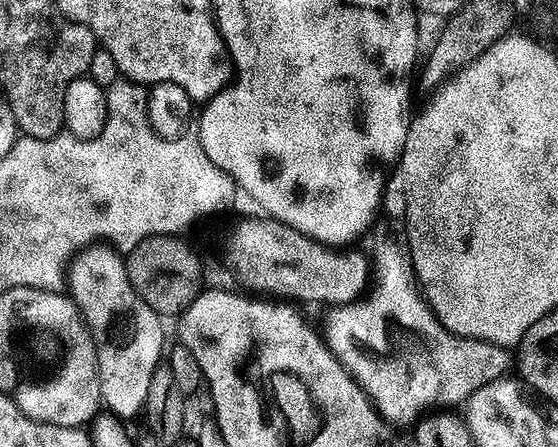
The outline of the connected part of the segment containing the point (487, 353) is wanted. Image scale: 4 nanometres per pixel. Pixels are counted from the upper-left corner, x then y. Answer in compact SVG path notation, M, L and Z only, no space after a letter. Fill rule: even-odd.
M400 236L397 237L381 237L377 241L377 261L375 257L375 265L381 268L381 273L385 278L381 281L381 290L370 299L358 299L351 305L339 305L328 310L329 318L325 321L326 329L323 329L324 336L329 343L330 349L336 353L337 357L343 364L345 369L348 370L354 378L356 378L362 390L373 400L374 405L377 407L377 412L394 427L402 427L401 425L408 426L410 423L418 420L419 414L424 411L430 410L433 405L438 401L438 406L441 407L457 407L457 404L468 402L469 397L475 391L479 391L487 383L498 381L503 376L510 372L509 370L509 353L510 350L504 345L496 345L490 341L480 341L479 339L471 339L470 337L460 337L454 333L449 333L437 321L437 317L430 309L428 301L425 300L415 278L413 275L413 261L409 257L409 246Z

